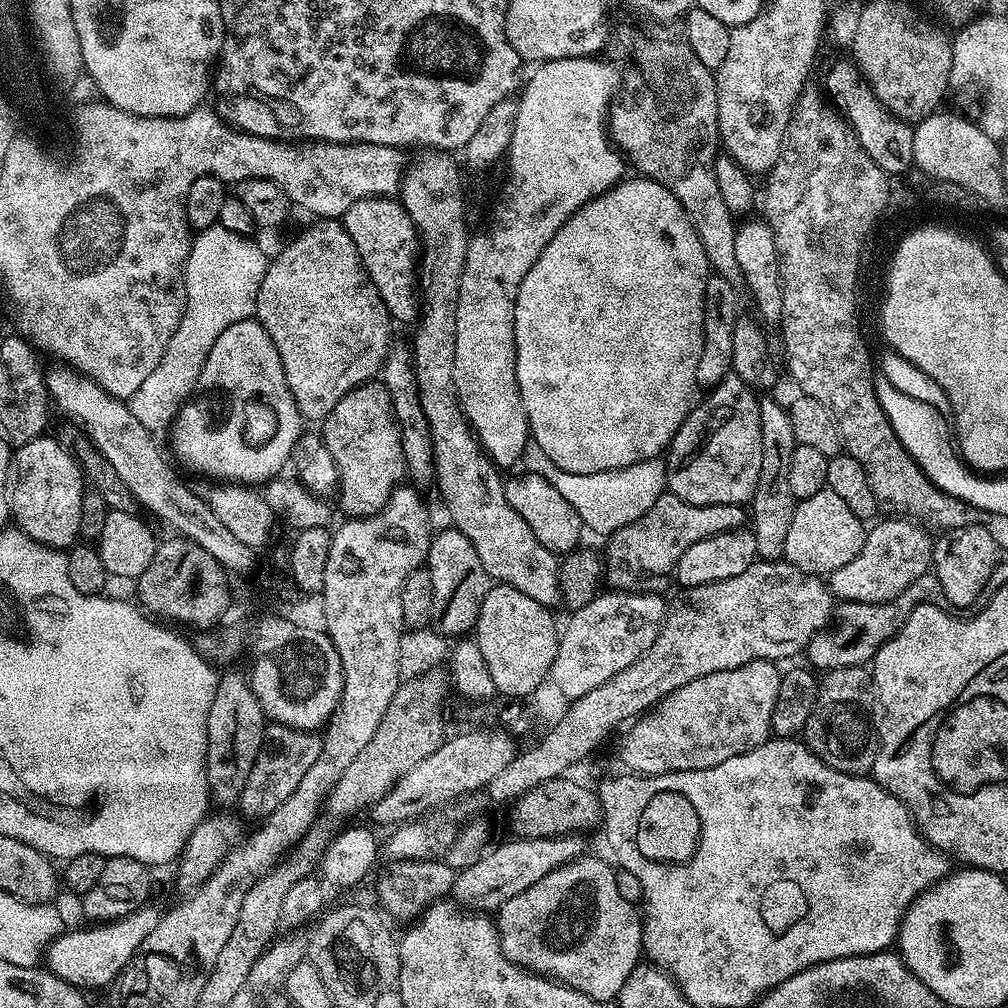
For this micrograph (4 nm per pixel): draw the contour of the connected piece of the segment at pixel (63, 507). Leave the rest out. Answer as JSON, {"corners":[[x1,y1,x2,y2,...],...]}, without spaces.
{"corners":[[51,434,34,438,15,449,10,512,20,531,36,543,59,550,67,550,77,543,85,491,79,462]]}

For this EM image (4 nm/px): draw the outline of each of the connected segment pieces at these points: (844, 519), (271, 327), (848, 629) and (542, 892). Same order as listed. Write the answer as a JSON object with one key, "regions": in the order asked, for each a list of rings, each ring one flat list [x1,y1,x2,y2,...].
{"regions":[[[827,487,818,494,810,494,810,498,797,503,794,518,790,518,790,530,786,533,786,550,783,559,798,566,804,572,813,572,815,576,824,578,834,570,842,570,846,562,852,561,857,556,858,550,862,550,864,545,865,535,865,521,859,520,851,512,850,506,846,506,846,502,842,502,842,498,838,498,838,494,834,494,834,490]],[[320,218,312,223,316,224,310,225,301,236,296,237,290,244,286,245,277,256,273,255,271,257,266,270,266,278,262,278,262,286,258,290,255,319,259,320,260,325,270,334,274,346,278,346,278,356,282,358,282,370,286,374,290,394,298,406,301,417,305,421,316,420,316,422,322,422,332,413,334,406,338,406,338,402,342,402,342,398,346,398,348,394,361,385,367,385,369,382,375,381,383,373,384,364,387,363,388,355,394,348,394,342,392,342,394,321,392,315,386,310,374,282,364,269,364,263,360,260,354,242,350,242,350,234,346,234,343,223,336,218]],[[932,570,922,574,922,578,914,578,914,582,910,582,910,586,906,586,906,590,902,590,902,594,898,594,898,598,893,600,877,604,853,600,841,603,838,608,840,625,837,626,836,633,831,636,831,631,825,630,810,638,806,649,807,663,820,674,867,665,874,659,877,650,890,638,894,638,898,630,902,630,906,618,910,618,910,614,914,614,914,610,923,604,933,604,942,609,949,607,946,590,942,590,942,582,938,582,935,571]],[[585,854,579,860,563,864,558,870,534,882,530,890,514,894,510,902,498,909,500,945,510,962,520,967,560,981,567,988,578,990,595,1000,615,1001,625,991,628,979,636,965,641,963,644,946,642,916,637,905,628,901,625,889,616,881,617,869]]]}

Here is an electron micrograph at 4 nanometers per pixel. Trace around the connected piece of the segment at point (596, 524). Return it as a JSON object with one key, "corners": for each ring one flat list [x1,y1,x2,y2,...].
{"corners":[[534,442,524,448,521,456,523,469,538,474,552,486,578,514,581,525,592,532,611,534,638,522,654,502,664,495,668,487,668,466,663,459,634,462,634,466,622,466,618,470,602,470,598,474,570,474,568,470,555,465,546,452]]}

